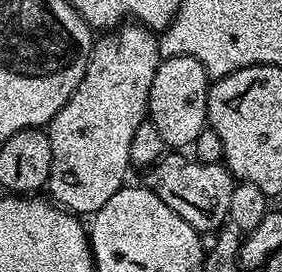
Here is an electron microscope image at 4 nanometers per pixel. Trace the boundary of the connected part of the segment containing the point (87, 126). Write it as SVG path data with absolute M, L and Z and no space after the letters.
M127 21L114 33L104 35L107 35L104 39L94 40L81 85L77 85L67 104L51 118L49 124L53 169L47 179L46 190L51 191L50 198L58 206L80 217L94 216L101 205L105 205L105 201L109 201L109 197L113 197L113 193L120 191L128 182L127 171L132 170L129 145L133 145L133 132L137 125L148 118L149 85L153 85L153 73L157 73L161 62L156 32L147 27Z

